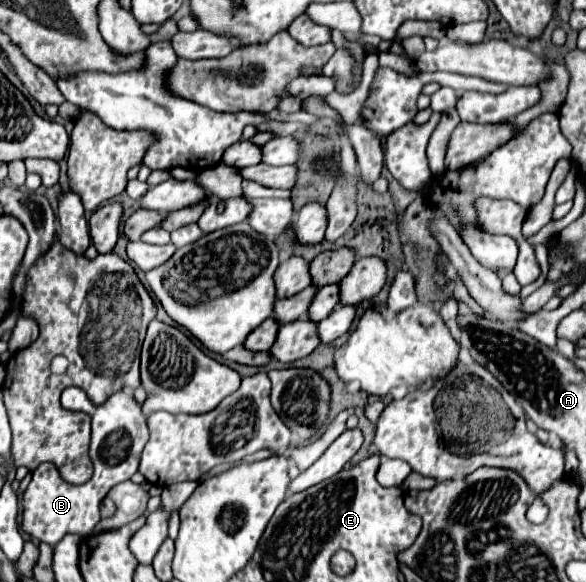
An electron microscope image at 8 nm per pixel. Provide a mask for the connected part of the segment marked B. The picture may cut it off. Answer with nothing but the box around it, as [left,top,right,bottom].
[21,391,149,545]

